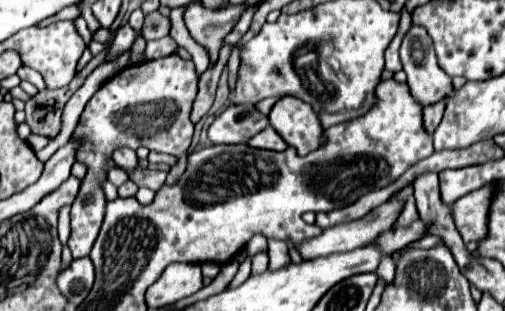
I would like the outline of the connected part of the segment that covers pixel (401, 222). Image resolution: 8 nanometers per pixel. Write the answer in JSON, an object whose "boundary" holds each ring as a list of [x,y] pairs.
{"boundary":[[[408,185],[408,189],[404,189],[404,193],[394,193],[392,197],[396,197],[398,201],[404,201],[404,209],[400,211],[400,217],[396,219],[394,229],[408,227],[408,225],[412,225],[414,221],[420,219],[418,209],[416,209],[416,199],[414,199],[414,193],[412,193],[412,185]]]}

